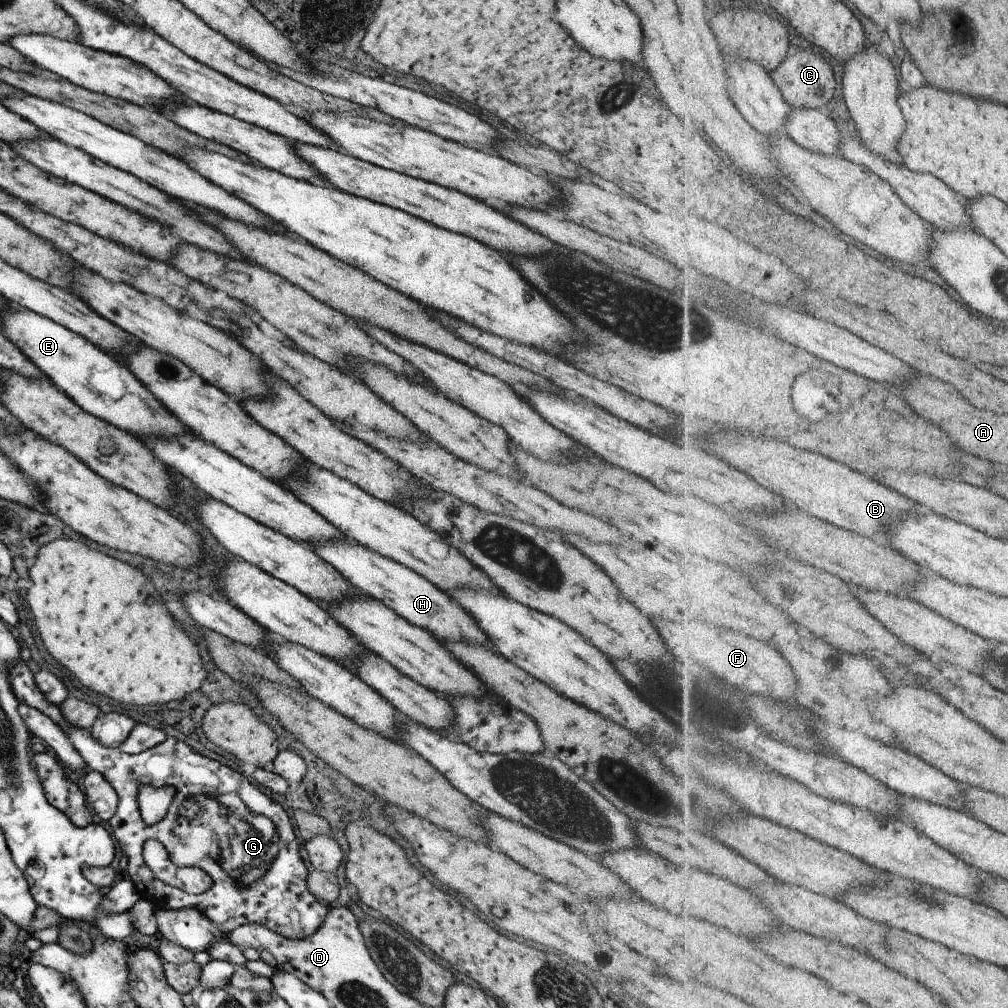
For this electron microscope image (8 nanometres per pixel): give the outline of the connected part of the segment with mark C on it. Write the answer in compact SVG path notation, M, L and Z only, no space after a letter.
M797 50L771 72L791 107L825 109L835 96L835 74L831 64L815 50Z

